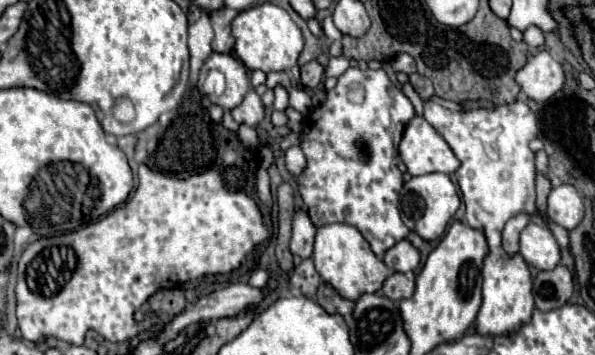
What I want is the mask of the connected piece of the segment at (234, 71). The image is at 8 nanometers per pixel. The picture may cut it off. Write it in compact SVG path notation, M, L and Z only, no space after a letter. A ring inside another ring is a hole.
M210 53L210 57L204 61L200 69L198 89L204 79L206 80L201 88L202 94L224 109L232 109L240 105L244 95L250 89L244 63L240 63L234 55L228 55L228 53ZM208 69L220 69L222 72L211 70L206 78ZM224 75L226 75L226 81Z

